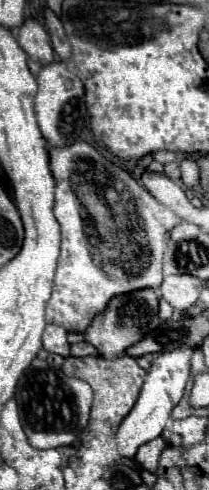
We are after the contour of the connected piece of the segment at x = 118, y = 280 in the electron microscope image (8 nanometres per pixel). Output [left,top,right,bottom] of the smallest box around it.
[45,141,183,331]

